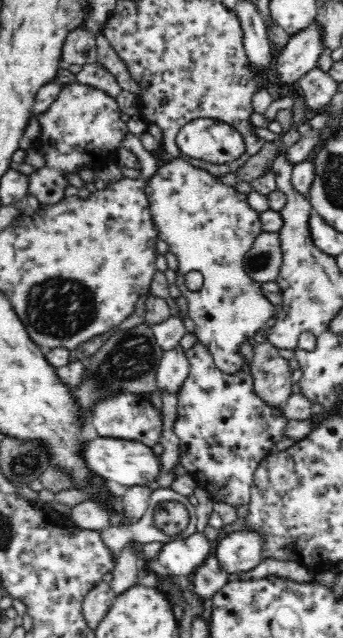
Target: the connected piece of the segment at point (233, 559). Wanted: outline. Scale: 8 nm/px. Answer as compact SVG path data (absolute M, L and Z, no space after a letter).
M236 531L227 538L224 538L218 543L214 557L218 559L220 568L230 574L240 574L247 570L252 570L258 566L262 561L262 537L258 533L251 533L250 531Z

